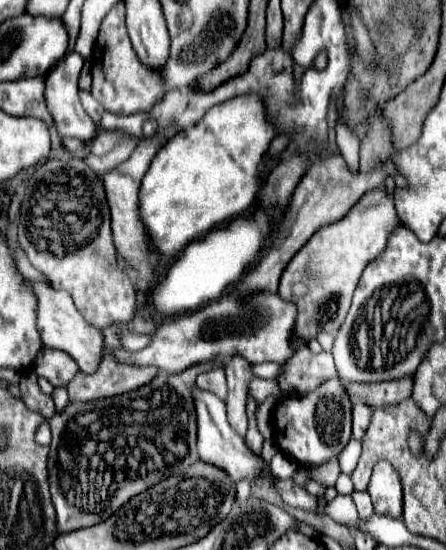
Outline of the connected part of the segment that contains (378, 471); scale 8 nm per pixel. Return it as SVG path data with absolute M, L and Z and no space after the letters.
M378 461L368 485L368 493L372 497L376 513L388 517L402 515L402 485L398 473L388 461Z

